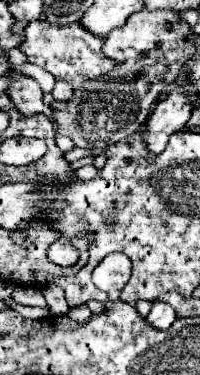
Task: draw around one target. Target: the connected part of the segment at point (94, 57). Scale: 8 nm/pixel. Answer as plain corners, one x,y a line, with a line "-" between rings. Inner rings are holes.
31,21
31,25
27,25
23,35
25,35
25,41
19,49
27,55
29,63
43,67
57,81
69,83
73,89
77,89
85,81
93,81
107,75
119,65
119,61
107,59
107,55
101,51
105,37
87,31
81,23
51,25
47,21

